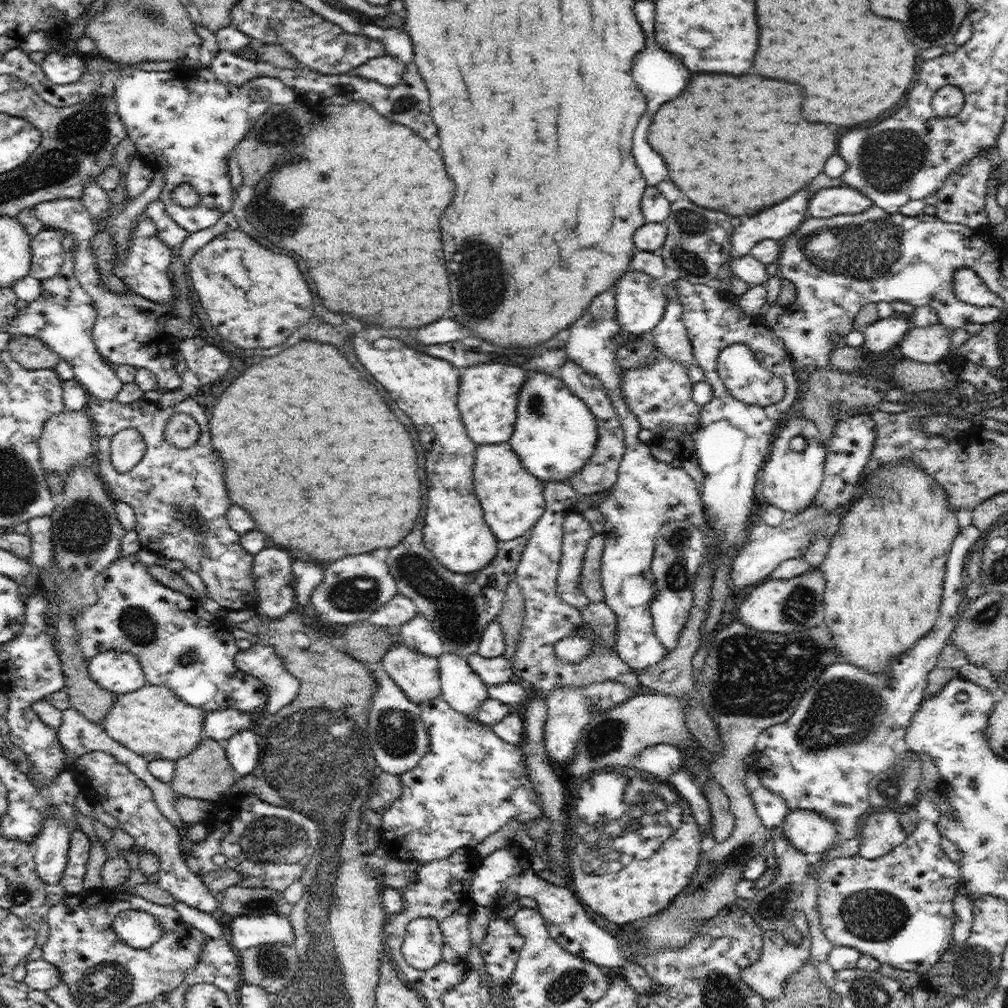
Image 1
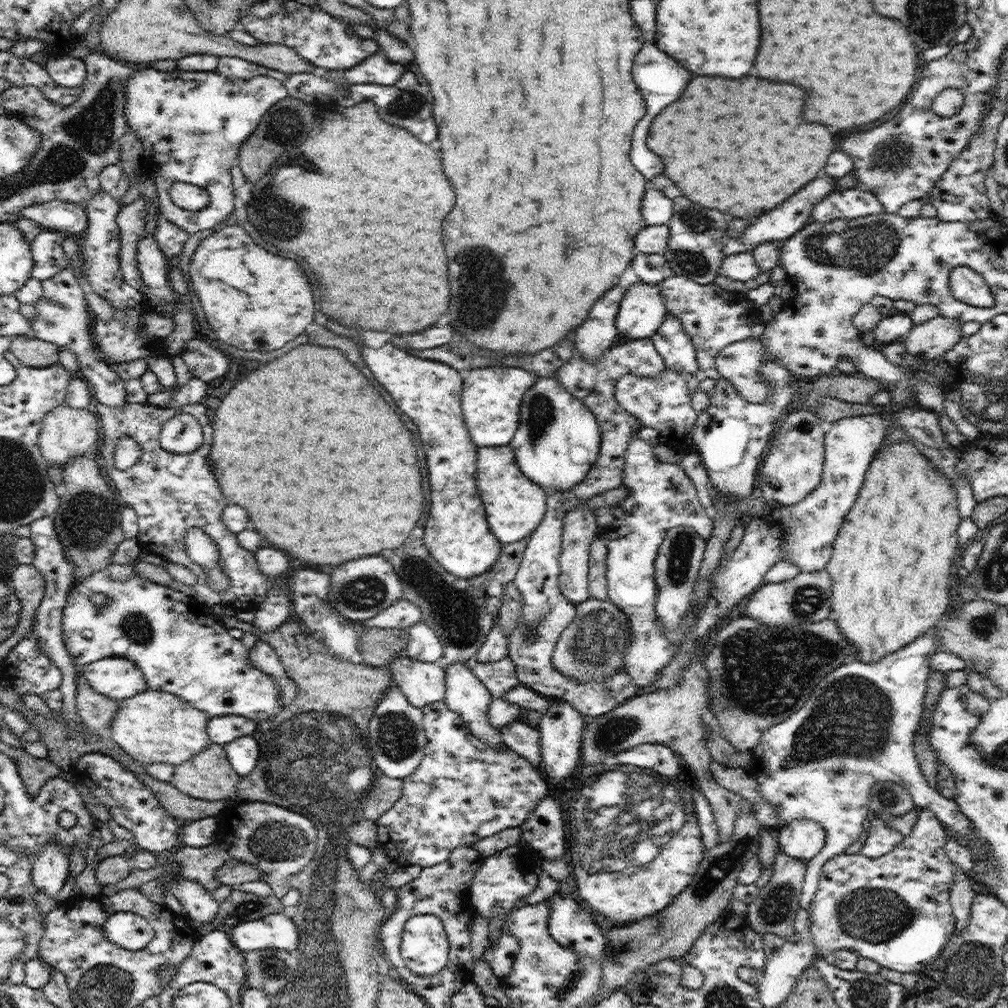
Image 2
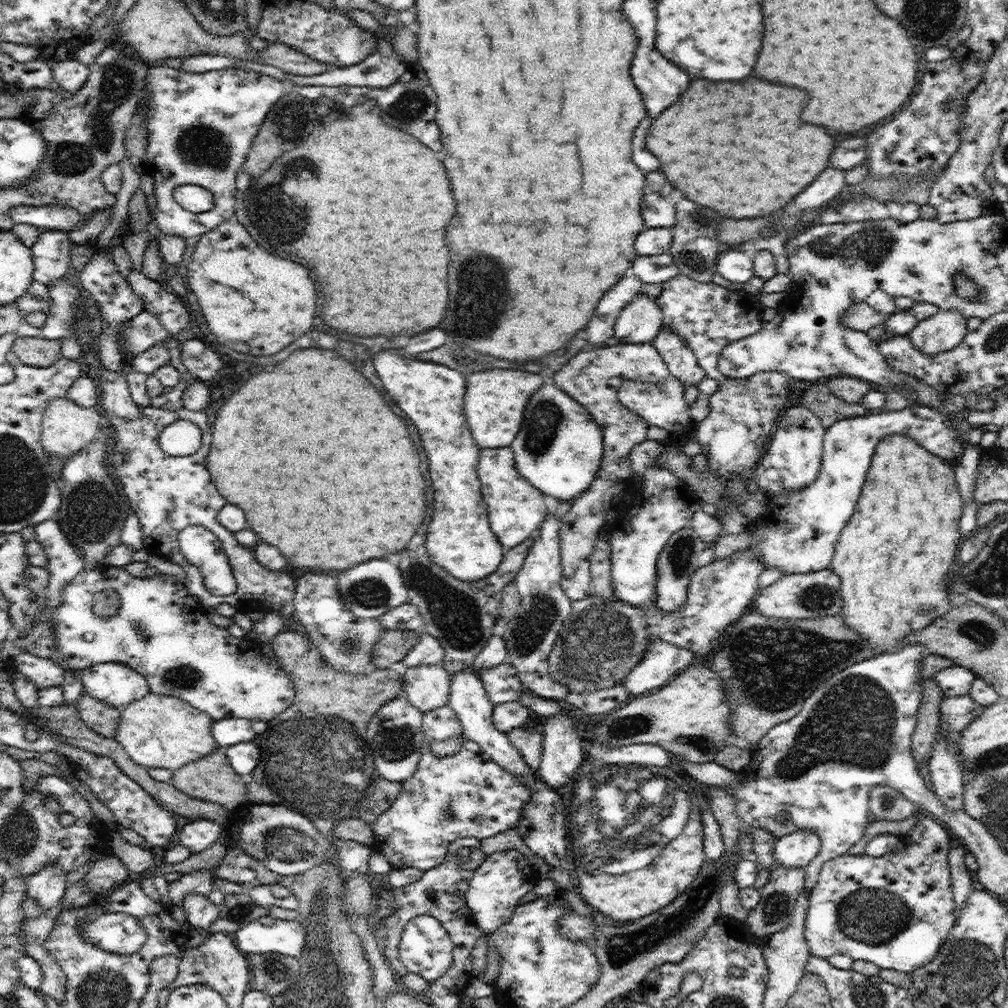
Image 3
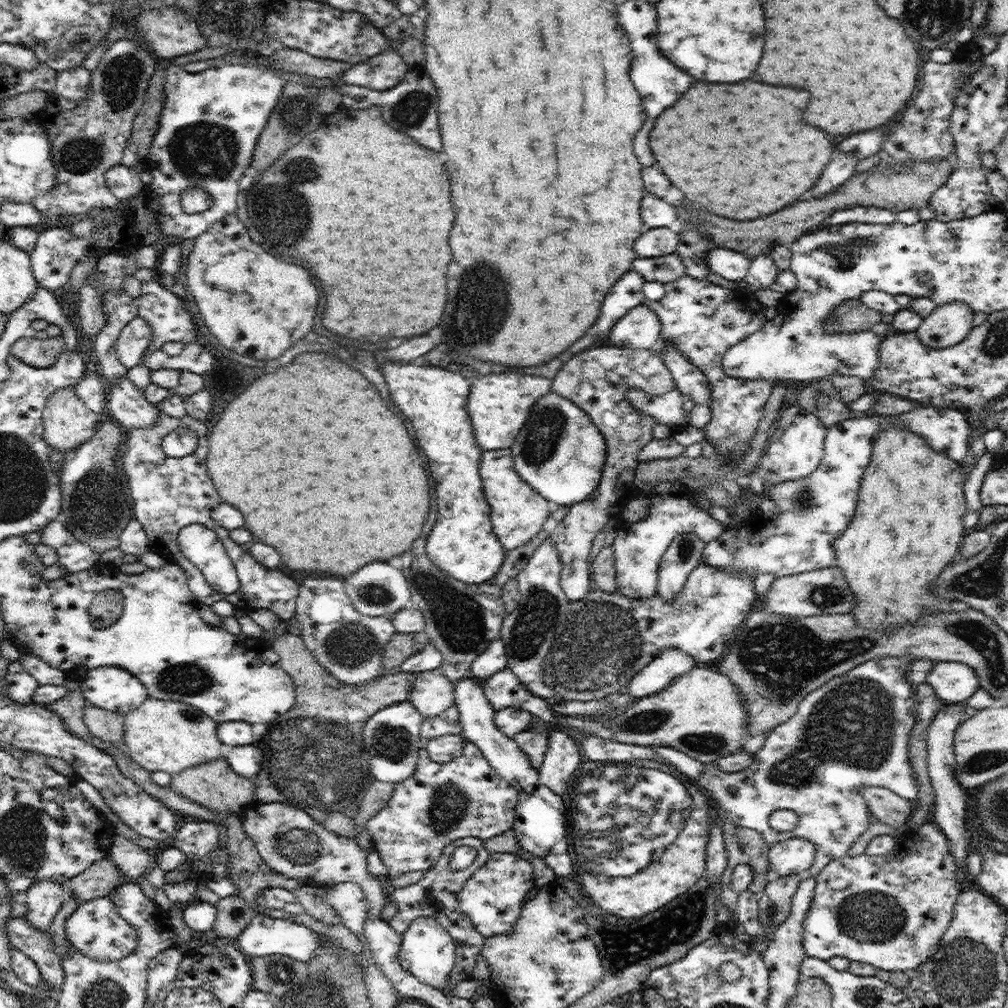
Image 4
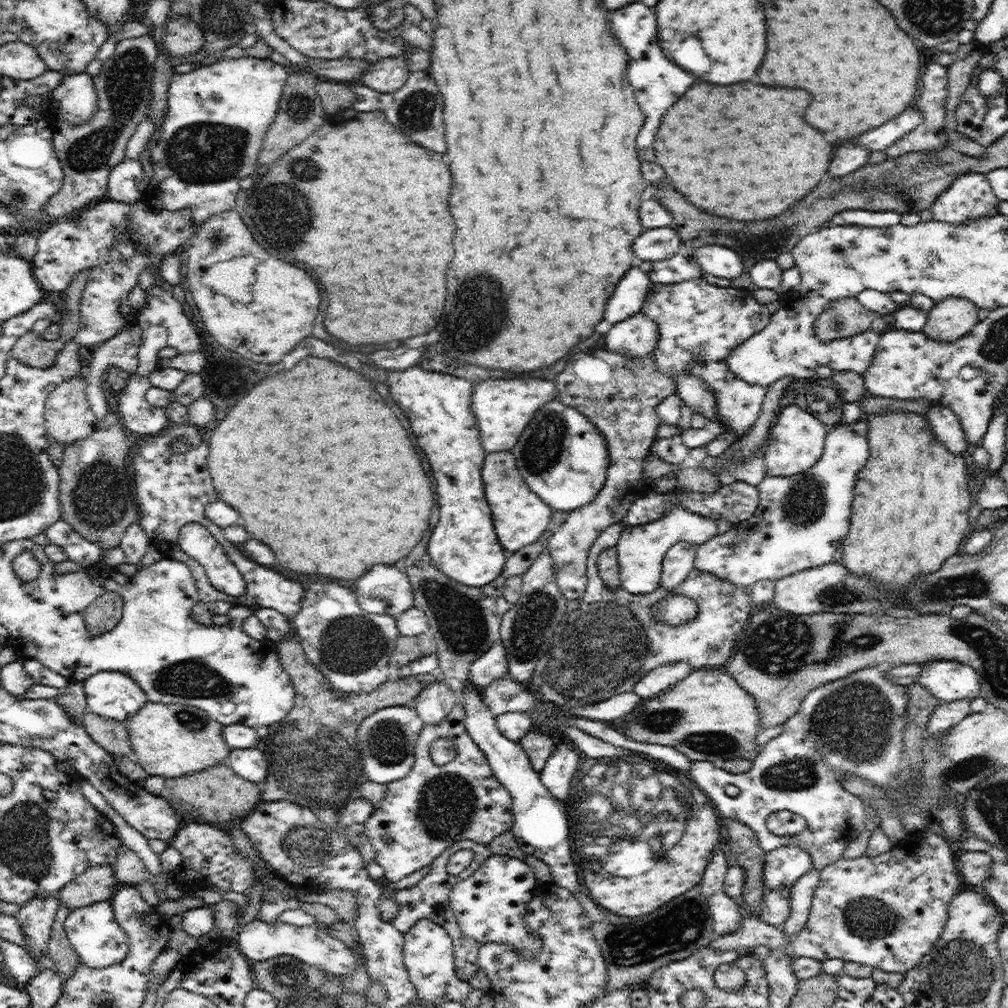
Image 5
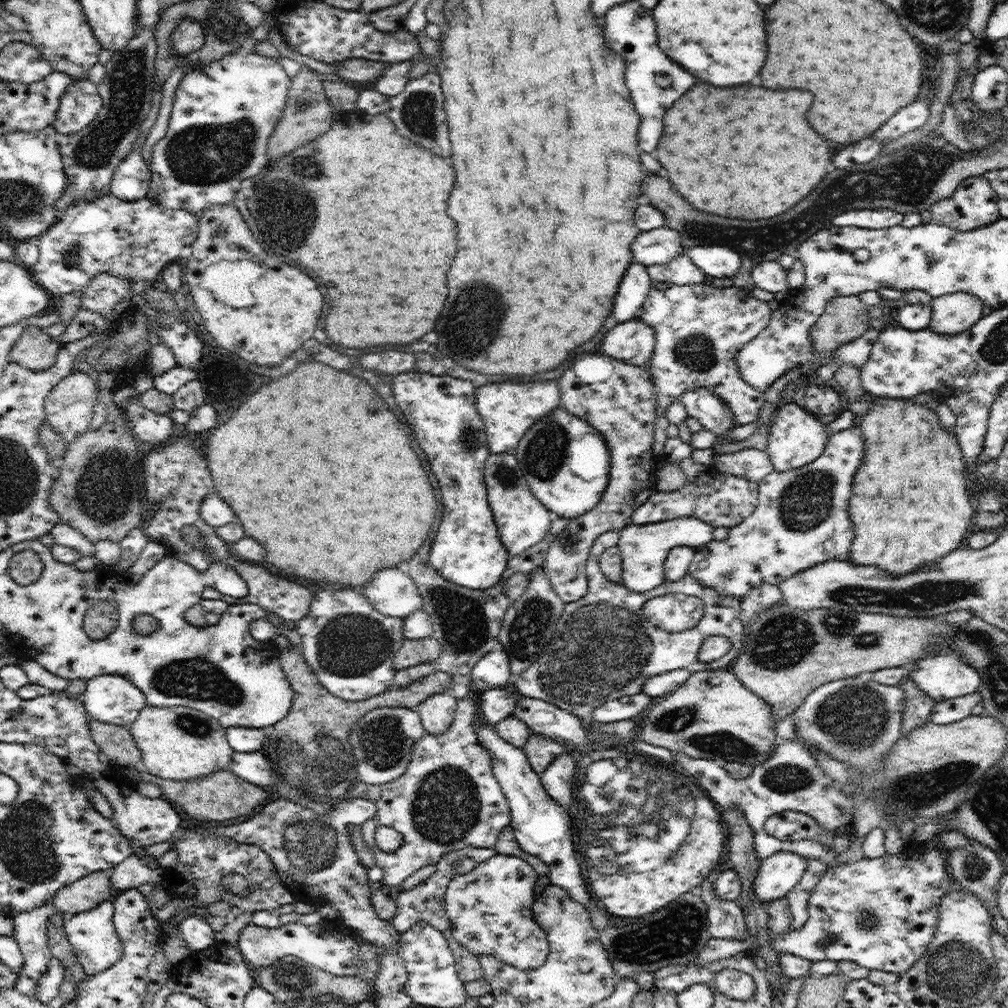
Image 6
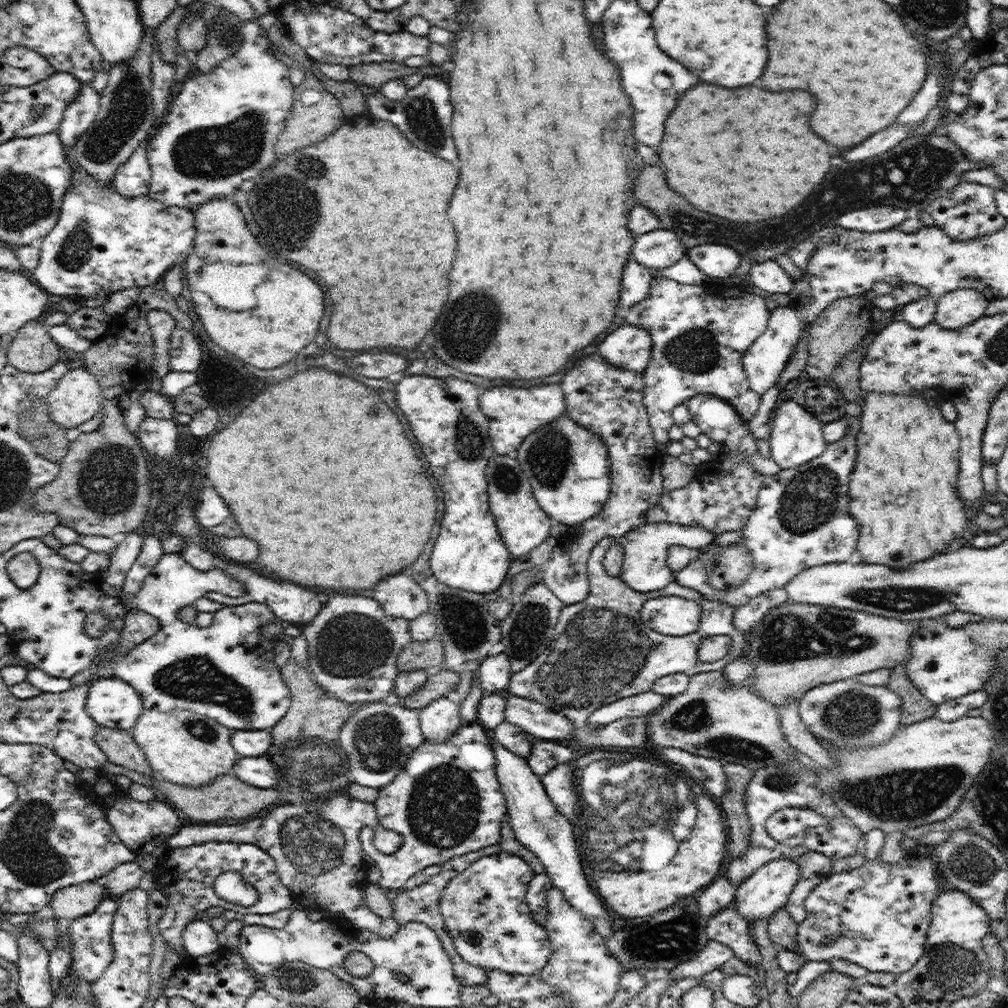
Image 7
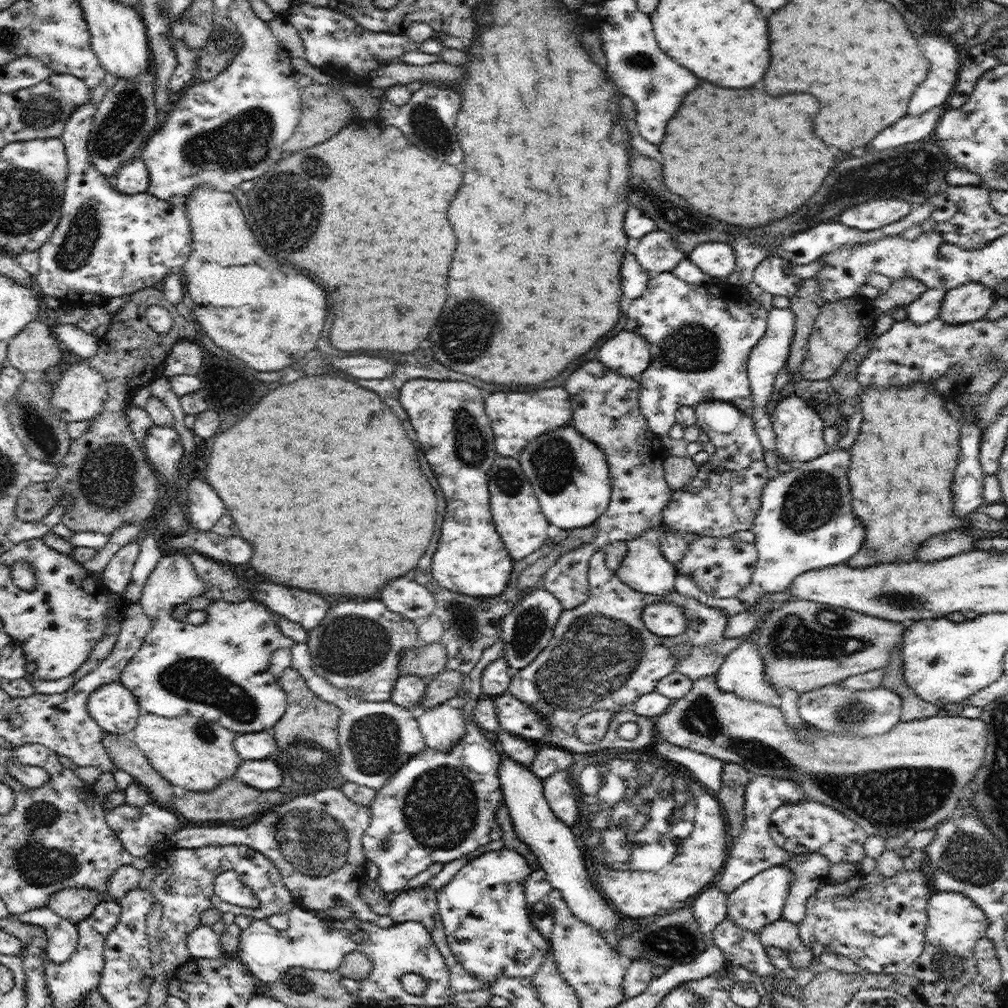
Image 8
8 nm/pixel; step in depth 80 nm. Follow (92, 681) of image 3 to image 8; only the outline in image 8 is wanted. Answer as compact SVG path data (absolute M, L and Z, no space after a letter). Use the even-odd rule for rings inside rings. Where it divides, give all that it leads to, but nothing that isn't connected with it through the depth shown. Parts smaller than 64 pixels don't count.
M120 680L92 692L87 710L98 726L110 734L131 735L141 715L137 698Z

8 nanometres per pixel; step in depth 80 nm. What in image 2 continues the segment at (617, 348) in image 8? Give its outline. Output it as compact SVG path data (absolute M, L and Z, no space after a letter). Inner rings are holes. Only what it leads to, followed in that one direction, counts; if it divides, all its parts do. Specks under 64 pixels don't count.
M642 280L627 288L626 295L620 303L615 325L620 336L628 336L630 340L651 338L667 318L667 309L660 293L658 283L648 284Z

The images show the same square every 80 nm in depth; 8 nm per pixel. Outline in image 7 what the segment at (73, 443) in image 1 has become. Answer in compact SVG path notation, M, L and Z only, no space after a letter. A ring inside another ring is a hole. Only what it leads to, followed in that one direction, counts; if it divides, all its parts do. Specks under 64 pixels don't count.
M68 364L67 373L45 396L50 416L56 424L80 428L102 409L103 392L97 378L85 367Z

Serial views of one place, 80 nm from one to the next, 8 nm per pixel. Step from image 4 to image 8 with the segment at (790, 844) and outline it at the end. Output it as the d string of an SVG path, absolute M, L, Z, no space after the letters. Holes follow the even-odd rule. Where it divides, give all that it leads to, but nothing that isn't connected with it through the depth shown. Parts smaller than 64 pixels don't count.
M784 863L771 866L768 870L763 870L760 874L741 884L726 897L727 919L744 931L756 934L761 933L764 927L778 921L779 918L783 918L783 906L786 902L791 882L792 873Z

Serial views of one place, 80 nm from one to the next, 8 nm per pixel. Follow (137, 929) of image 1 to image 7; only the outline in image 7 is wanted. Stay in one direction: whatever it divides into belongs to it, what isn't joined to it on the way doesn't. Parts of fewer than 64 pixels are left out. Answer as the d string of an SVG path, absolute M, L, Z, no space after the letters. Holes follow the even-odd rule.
M104 898L94 912L80 918L74 918L74 921L68 928L68 933L71 934L71 940L73 942L73 957L68 970L71 978L79 976L86 982L96 982L108 968L110 962L113 961L111 933L113 930L114 915L117 910L118 902Z

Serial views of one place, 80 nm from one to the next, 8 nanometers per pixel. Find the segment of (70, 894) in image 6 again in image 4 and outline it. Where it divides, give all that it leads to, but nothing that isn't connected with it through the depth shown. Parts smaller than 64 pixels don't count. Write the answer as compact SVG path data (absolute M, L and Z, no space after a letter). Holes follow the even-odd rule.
M110 857L98 860L90 865L90 868L70 879L71 894L80 904L95 898L110 897L118 887L120 873Z

